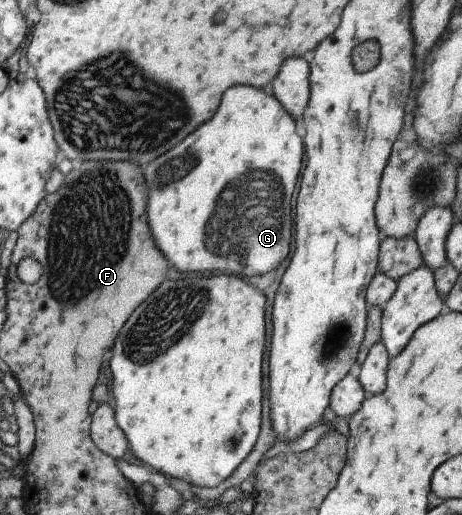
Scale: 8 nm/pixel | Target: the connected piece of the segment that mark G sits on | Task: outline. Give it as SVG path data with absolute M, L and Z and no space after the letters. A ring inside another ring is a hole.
M230 86L228 94L224 94L224 102L220 102L220 114L212 118L212 122L204 122L200 130L194 130L180 142L180 146L174 146L168 150L168 154L160 156L156 162L152 162L146 170L148 188L150 188L150 210L148 210L149 223L153 230L157 245L163 250L164 256L172 266L180 272L226 272L226 274L238 274L238 276L258 276L264 272L270 272L280 264L290 246L290 228L292 228L292 216L290 216L290 198L294 192L294 184L300 172L304 146L300 136L294 130L294 120L288 116L288 112L281 107L272 92L252 88L252 86Z

